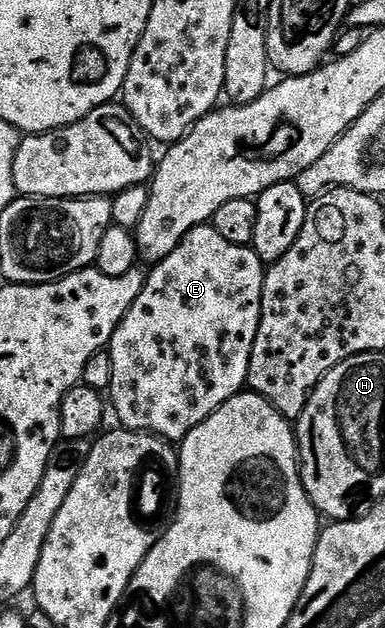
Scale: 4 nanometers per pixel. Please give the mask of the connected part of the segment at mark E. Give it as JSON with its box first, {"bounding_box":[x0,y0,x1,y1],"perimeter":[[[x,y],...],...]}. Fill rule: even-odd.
{"bounding_box":[106,224,266,444],"perimeter":[[[210,224],[196,226],[181,240],[178,248],[170,252],[162,261],[155,263],[147,271],[142,292],[134,300],[134,304],[124,314],[124,319],[116,325],[116,331],[112,341],[106,349],[110,360],[114,364],[114,380],[107,388],[110,395],[110,406],[116,409],[116,418],[121,427],[126,430],[141,430],[144,434],[156,434],[159,438],[166,438],[173,444],[184,441],[184,437],[190,433],[202,420],[209,418],[215,410],[226,400],[230,400],[235,394],[245,389],[248,381],[248,369],[250,368],[250,352],[254,348],[254,336],[258,332],[260,323],[260,309],[262,308],[262,288],[264,287],[264,272],[266,265],[258,257],[251,246],[239,246],[230,244]]]}

